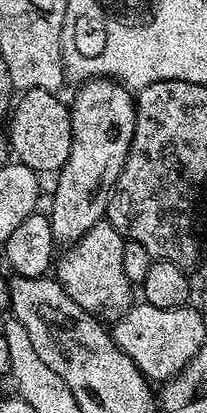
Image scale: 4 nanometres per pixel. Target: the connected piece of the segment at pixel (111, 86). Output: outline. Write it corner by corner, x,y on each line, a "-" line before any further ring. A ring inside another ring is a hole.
86,79
77,96
71,99
71,157
56,172
57,188
47,214
53,226
54,244
77,243
97,223
106,218
109,194
117,184
119,173
127,161
131,137
135,133
137,105
135,95
115,79

